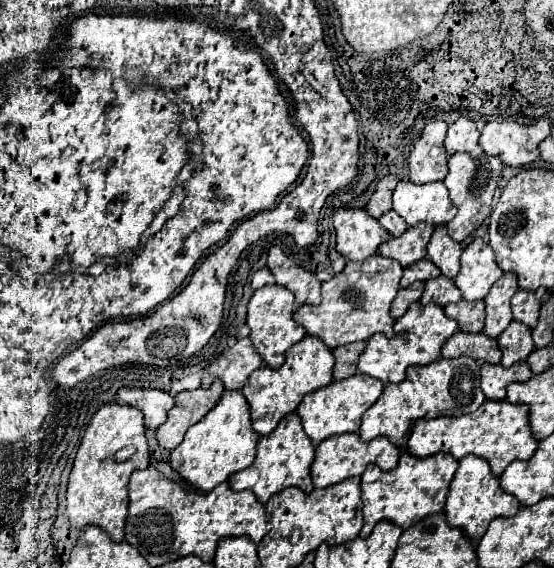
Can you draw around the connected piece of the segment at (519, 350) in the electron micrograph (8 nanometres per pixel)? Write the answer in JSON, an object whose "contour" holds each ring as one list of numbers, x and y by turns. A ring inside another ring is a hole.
{"contour":[[510,322,510,326,498,338,498,346,504,354,502,362,500,362,504,368,508,368,516,362,524,362,530,356,530,352,534,350,530,328,522,326,520,322]]}

